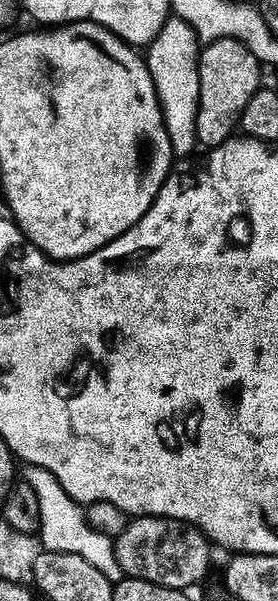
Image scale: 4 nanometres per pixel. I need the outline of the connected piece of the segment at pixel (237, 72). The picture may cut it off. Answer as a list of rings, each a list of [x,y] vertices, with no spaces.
[[[220,38],[208,43],[200,51],[199,64],[199,112],[197,113],[197,140],[202,147],[212,148],[234,137],[247,100],[262,85],[262,63],[234,38]]]

